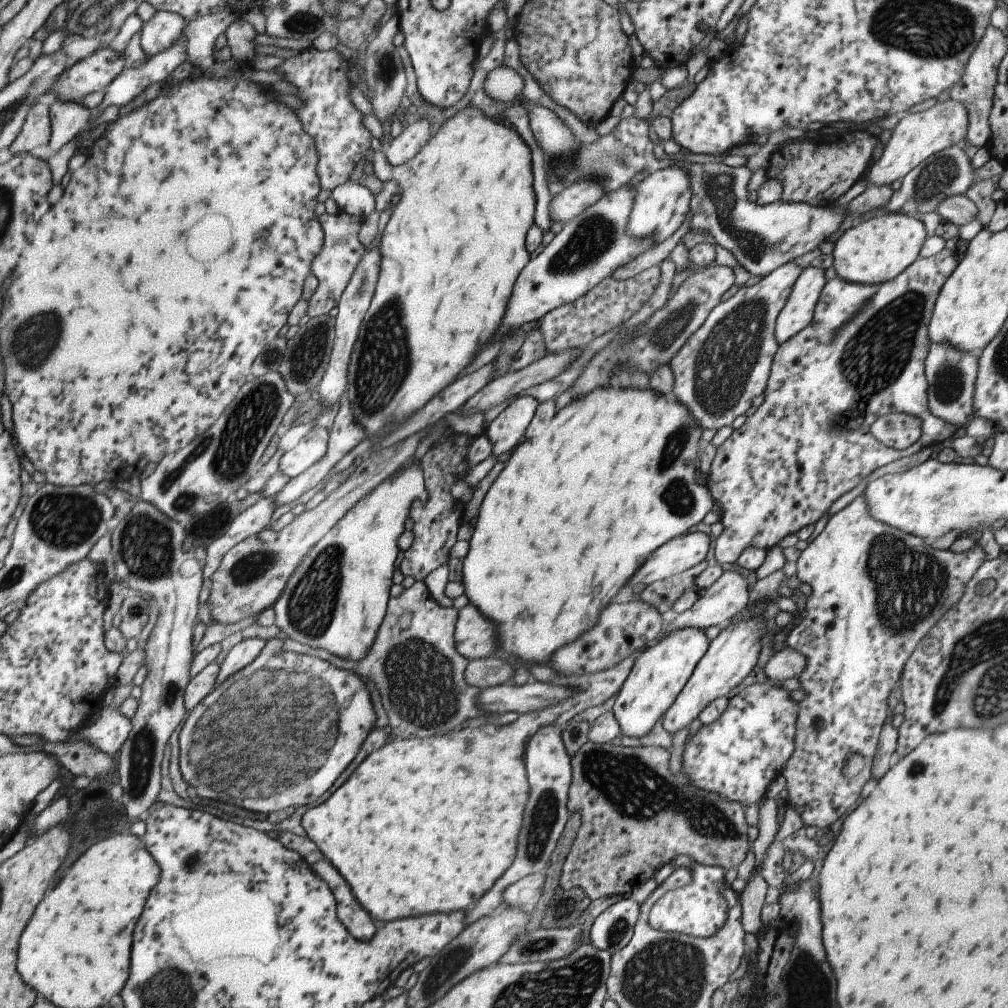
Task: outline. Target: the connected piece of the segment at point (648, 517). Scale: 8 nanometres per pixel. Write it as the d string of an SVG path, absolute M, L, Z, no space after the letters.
M617 383L608 384L604 388L596 388L586 396L573 399L564 408L558 410L548 426L548 430L532 440L526 439L512 451L510 459L490 485L476 518L472 538L469 540L470 552L463 558L464 594L470 603L478 608L478 612L496 624L498 646L512 658L522 660L522 664L544 664L552 658L556 650L578 640L586 630L590 630L600 612L612 602L612 598L620 592L620 588L636 574L636 571L646 562L650 554L666 544L674 537L686 534L692 526L700 524L706 514L714 506L713 496L709 488L699 485L696 481L696 471L699 469L699 458L704 442L702 426L690 414L690 410L680 404L671 395L662 396L651 388L622 388Z

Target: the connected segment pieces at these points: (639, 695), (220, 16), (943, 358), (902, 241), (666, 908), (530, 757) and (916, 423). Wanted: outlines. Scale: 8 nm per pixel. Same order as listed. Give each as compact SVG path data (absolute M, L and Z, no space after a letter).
M678 628L666 634L664 638L660 638L658 642L654 641L652 646L647 646L637 654L632 670L612 706L624 736L644 738L646 734L650 734L656 722L674 704L709 646L710 640L706 636L706 630Z
M224 10L187 21L182 35L187 42L188 61L196 71L208 70L215 63L212 53L215 51L216 40L237 18L230 10Z
M931 343L925 360L925 374L928 384L928 404L930 412L938 418L944 418L948 424L962 428L967 426L976 414L974 404L974 388L979 369L979 355L974 352L960 352L946 344Z
M877 212L855 222L834 244L833 266L838 277L865 285L894 280L919 257L926 242L926 229L914 215Z
M696 862L690 864L689 868L692 872L690 884L663 894L662 898L652 906L648 915L648 924L654 930L662 930L662 932L680 932L696 938L708 938L714 936L724 926L728 914L728 904L720 894L720 888L725 884L725 868Z
M556 723L542 726L537 737L532 737L526 746L526 776L530 784L530 798L524 808L522 826L518 832L516 856L510 868L496 881L472 910L466 913L466 925L486 916L500 908L504 902L504 890L525 876L543 872L549 866L550 858L556 844L569 822L570 814L567 808L569 786L572 782L571 756L568 754L562 740L562 726Z
M892 413L876 420L870 432L887 447L907 449L922 434L922 420L912 414Z

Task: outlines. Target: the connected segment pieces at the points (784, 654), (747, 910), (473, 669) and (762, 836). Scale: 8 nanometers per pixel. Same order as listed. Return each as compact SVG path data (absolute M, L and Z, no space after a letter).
M786 646L772 655L764 667L764 672L769 680L782 681L787 678L797 677L807 668L807 659Z
M758 875L751 877L743 890L740 900L742 907L742 926L745 933L752 932L757 934L764 926L764 922L760 918L760 911L766 904L764 897L768 890L768 882Z
M498 655L472 659L464 670L466 682L480 689L504 684L512 674L514 674L512 666L498 658Z
M777 797L764 798L763 805L759 810L759 833L758 838L752 843L756 861L759 862L766 854L767 848L774 842L780 824L778 823L777 812L774 806Z

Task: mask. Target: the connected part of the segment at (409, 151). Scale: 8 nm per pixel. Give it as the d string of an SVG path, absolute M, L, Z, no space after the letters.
M424 118L411 119L408 127L403 129L403 132L397 138L392 138L383 150L388 164L393 167L414 158L434 134L432 124Z

